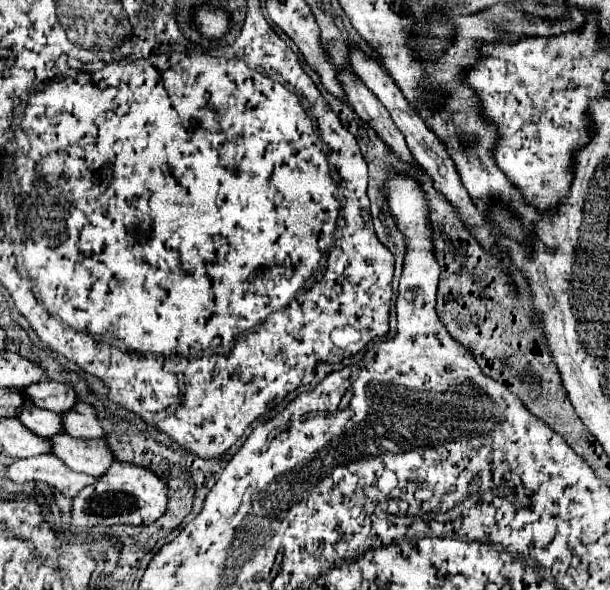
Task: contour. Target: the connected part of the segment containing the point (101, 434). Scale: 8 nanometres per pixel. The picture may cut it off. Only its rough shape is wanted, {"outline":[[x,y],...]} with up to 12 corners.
{"outline":[[77,403],[61,413],[75,439],[105,439],[95,407]]}

